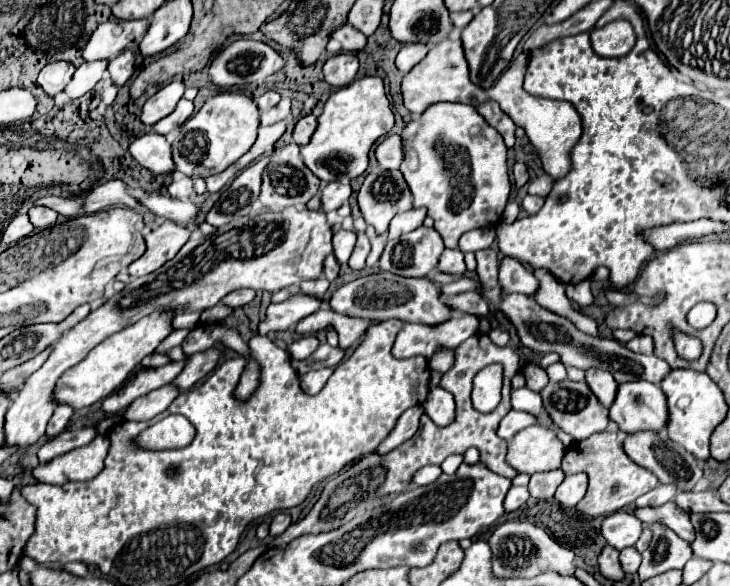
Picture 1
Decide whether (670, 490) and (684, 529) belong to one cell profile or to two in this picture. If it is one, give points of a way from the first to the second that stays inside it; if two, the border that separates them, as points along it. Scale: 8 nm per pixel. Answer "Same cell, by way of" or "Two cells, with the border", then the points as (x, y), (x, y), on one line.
Two cells, with the border (633, 507), (661, 507), (661, 505), (665, 505), (665, 503), (670, 503), (672, 500), (674, 500)

